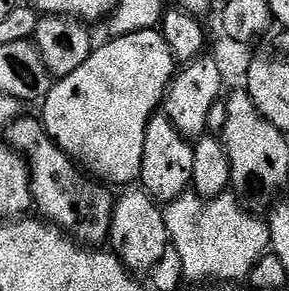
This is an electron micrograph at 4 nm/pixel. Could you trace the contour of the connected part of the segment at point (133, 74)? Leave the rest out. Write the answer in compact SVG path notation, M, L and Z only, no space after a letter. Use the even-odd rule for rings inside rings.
M159 28L138 31L134 34L124 34L121 37L113 36L105 45L97 44L93 48L91 55L86 59L86 63L82 63L82 67L78 67L78 71L74 71L70 75L59 78L53 84L47 97L42 101L44 106L44 114L42 120L44 130L52 137L52 142L65 153L73 161L79 163L93 178L99 179L101 182L107 183L109 186L117 187L116 185L128 185L131 181L135 182L140 175L142 167L142 147L146 143L146 127L148 120L151 117L157 116L158 110L161 108L164 94L168 91L168 86L171 85L173 77L178 72L178 62L173 57L170 47L166 43L166 39L161 35Z

